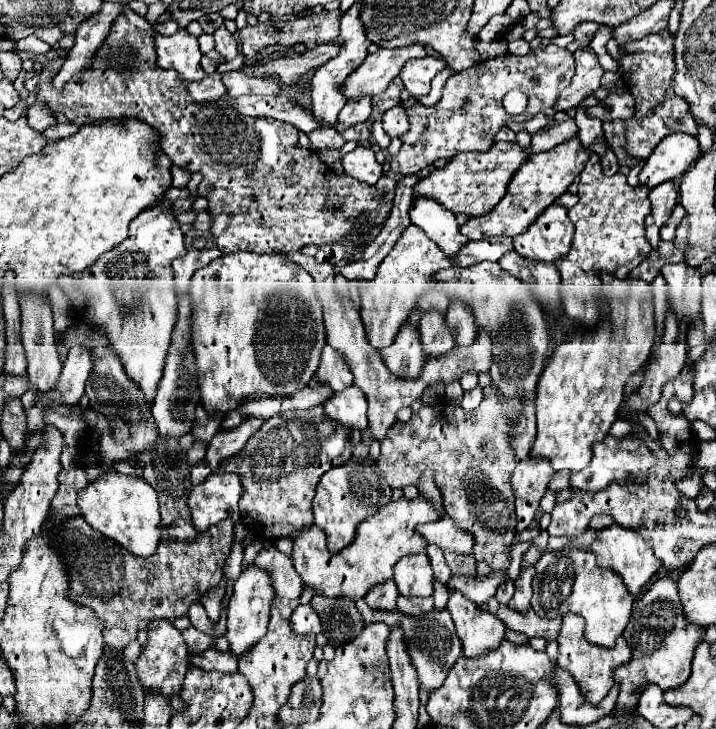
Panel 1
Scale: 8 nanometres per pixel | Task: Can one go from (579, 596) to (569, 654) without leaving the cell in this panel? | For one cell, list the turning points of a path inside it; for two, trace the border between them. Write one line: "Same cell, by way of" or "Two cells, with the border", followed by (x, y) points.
Two cells, with the border (563, 617), (567, 613), (581, 616), (585, 620), (586, 638), (592, 644), (599, 644), (606, 648), (613, 648), (615, 646)

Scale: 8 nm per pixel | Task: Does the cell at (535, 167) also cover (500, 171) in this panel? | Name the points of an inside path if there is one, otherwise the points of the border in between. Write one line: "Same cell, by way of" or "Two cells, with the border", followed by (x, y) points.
Two cells, with the border (470, 218), (483, 216), (500, 203), (512, 176), (518, 171), (518, 168), (521, 168), (521, 165), (525, 163), (528, 156)

